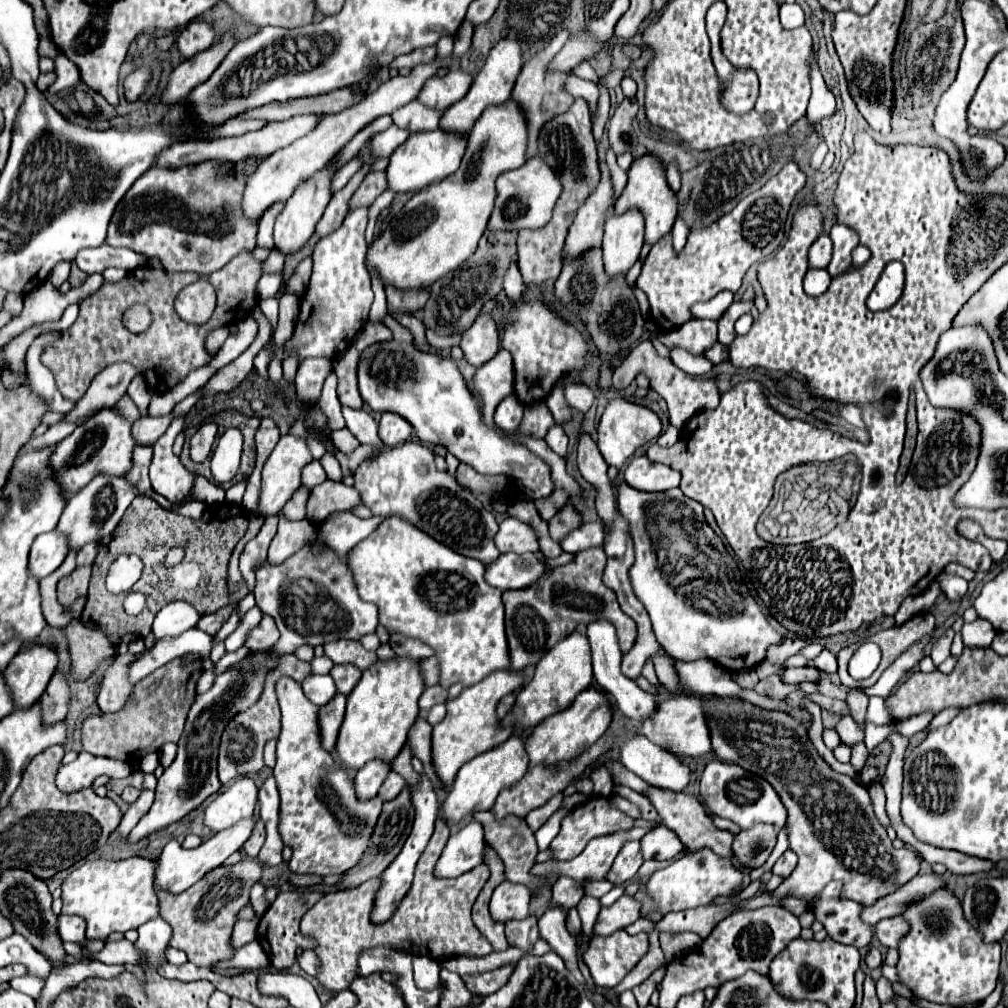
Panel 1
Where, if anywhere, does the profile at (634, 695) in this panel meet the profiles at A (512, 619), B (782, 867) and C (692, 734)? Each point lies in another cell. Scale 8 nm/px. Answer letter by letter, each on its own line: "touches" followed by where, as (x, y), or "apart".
A: touches (615, 631)
B: apart
C: touches (654, 711)

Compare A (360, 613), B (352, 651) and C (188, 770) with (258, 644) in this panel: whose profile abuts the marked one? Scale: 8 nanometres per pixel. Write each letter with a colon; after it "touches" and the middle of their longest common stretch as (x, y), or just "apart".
A: touches (276, 626)
B: apart
C: touches (260, 651)

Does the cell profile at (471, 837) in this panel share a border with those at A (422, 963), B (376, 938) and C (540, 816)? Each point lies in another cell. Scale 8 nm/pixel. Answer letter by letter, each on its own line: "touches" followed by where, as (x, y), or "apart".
A: apart
B: touches (450, 877)
C: apart

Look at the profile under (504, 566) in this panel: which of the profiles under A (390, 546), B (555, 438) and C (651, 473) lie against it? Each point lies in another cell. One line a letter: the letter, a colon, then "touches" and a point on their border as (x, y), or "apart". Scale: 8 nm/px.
A: touches (489, 583)
B: apart
C: apart

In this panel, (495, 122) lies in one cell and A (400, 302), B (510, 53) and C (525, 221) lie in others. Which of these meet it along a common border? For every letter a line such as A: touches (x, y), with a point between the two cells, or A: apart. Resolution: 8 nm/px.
A: touches (408, 289)
B: touches (484, 111)
C: touches (496, 189)

